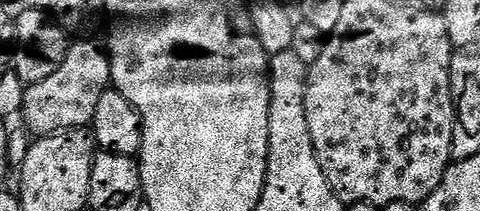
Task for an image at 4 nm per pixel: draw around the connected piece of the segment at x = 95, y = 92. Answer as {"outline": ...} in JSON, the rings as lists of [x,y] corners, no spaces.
{"outline":[[[76,39],[68,46],[68,54],[62,63],[62,67],[58,67],[58,71],[54,71],[54,75],[50,75],[50,79],[42,79],[42,83],[34,83],[27,86],[24,90],[24,111],[22,114],[23,124],[26,126],[29,134],[35,135],[37,138],[41,137],[55,137],[58,133],[68,133],[71,129],[83,129],[91,126],[94,119],[94,110],[98,107],[98,102],[102,100],[102,95],[112,85],[112,59],[108,56],[108,50],[103,44],[95,45],[94,42],[88,41],[92,39]]]}

